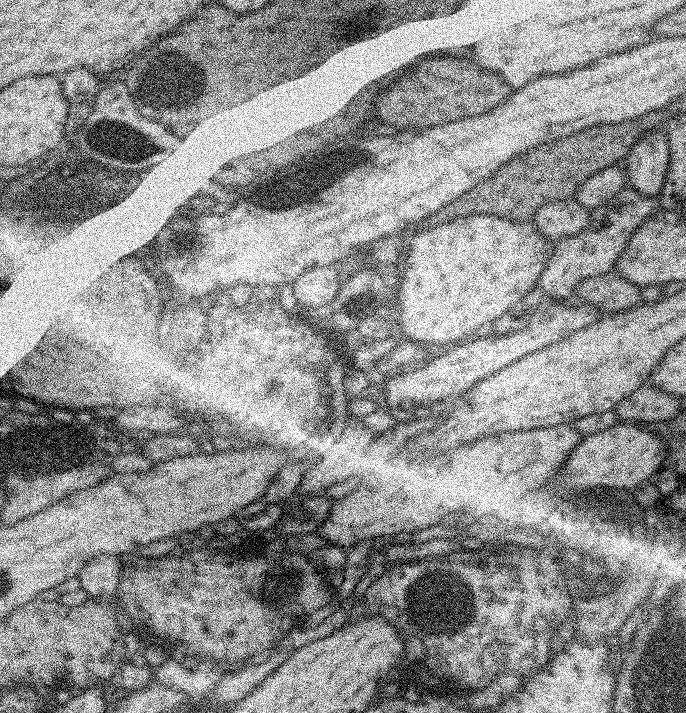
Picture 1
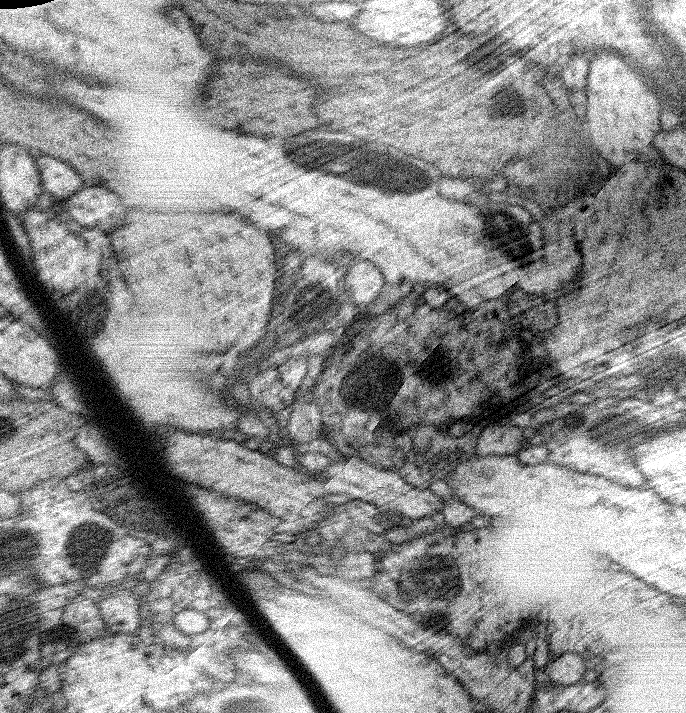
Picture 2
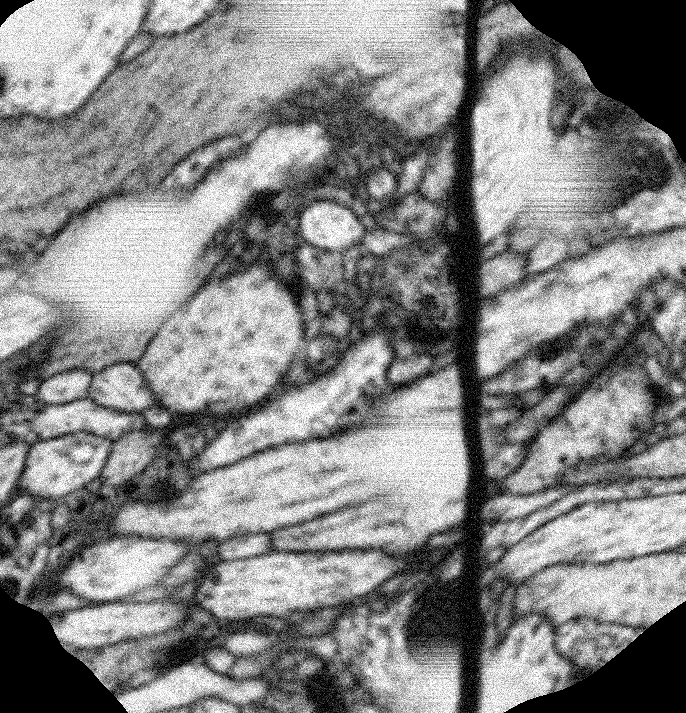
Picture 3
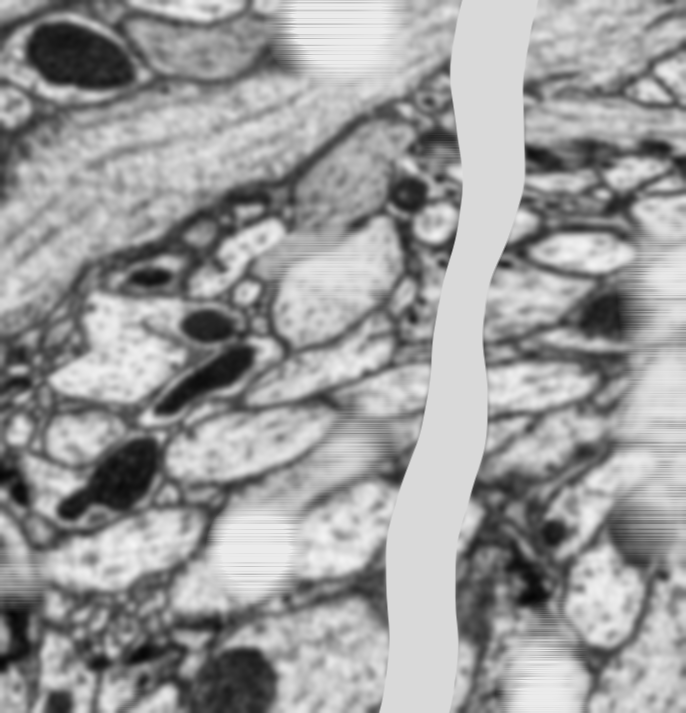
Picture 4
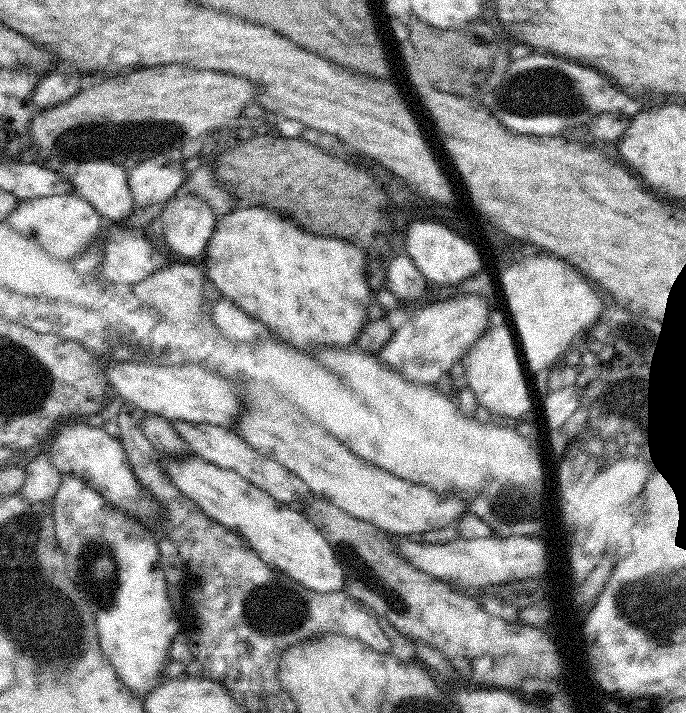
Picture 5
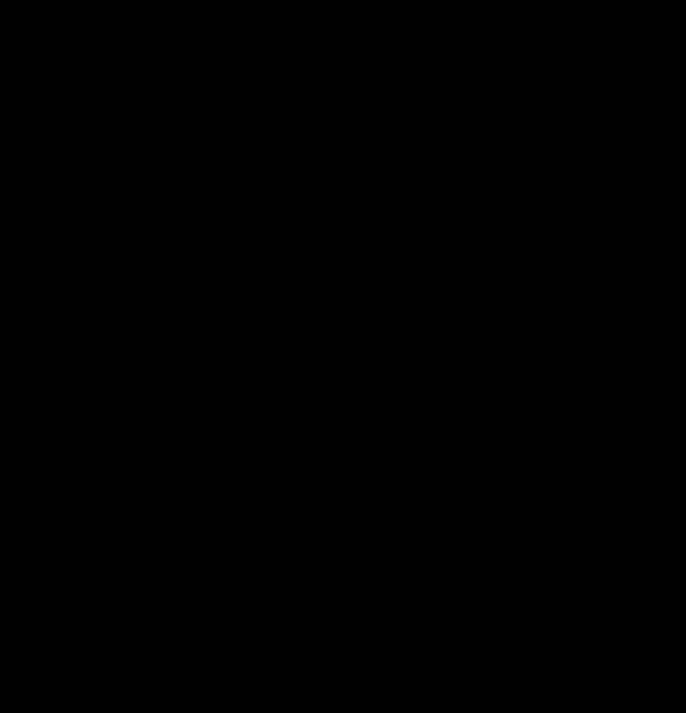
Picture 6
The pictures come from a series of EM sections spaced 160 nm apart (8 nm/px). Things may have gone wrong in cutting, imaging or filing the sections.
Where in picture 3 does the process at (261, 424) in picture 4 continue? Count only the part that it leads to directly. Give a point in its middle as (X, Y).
(284, 487)

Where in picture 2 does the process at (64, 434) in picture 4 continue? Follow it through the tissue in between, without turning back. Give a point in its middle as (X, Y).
(494, 440)

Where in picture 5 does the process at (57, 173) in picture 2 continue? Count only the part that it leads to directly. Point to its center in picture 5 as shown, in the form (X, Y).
(154, 180)

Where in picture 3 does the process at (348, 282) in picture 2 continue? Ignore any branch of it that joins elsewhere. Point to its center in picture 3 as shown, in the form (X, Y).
(329, 225)

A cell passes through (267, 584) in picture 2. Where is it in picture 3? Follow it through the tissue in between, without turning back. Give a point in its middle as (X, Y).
(614, 531)

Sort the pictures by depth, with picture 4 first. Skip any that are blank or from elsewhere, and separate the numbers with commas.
4, 5, 3, 1, 2

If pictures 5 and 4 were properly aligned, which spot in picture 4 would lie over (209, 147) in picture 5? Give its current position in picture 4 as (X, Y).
(423, 144)

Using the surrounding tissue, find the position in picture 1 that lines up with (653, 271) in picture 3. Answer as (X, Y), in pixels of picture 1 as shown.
(75, 536)

